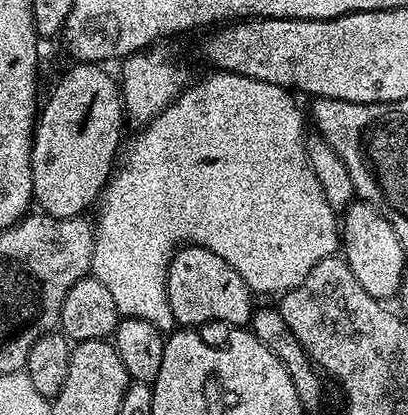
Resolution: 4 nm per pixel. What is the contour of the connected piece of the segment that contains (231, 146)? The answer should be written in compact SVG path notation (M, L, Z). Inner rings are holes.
M214 72L211 75L211 78L206 78L203 82L195 81L187 86L171 106L164 108L164 112L160 112L160 116L156 116L141 127L142 135L135 140L130 154L123 153L121 155L96 206L98 222L96 218L93 223L94 247L90 265L92 276L96 280L100 280L100 284L104 284L104 288L108 288L112 300L116 300L119 315L148 320L148 324L152 324L163 332L173 331L176 323L169 312L158 314L160 287L163 285L166 269L170 267L170 262L174 258L175 250L183 244L203 246L216 252L216 256L220 256L220 260L224 260L229 266L236 268L236 272L240 272L240 276L255 295L274 294L273 296L281 296L292 288L296 288L306 279L308 272L312 272L312 268L316 268L316 264L320 264L320 260L331 257L340 246L340 218L328 204L328 200L324 200L324 188L320 188L320 180L316 180L310 162L306 159L302 114L298 111L297 104L294 103L295 95L276 84L258 82L255 78L248 76L225 72Z

